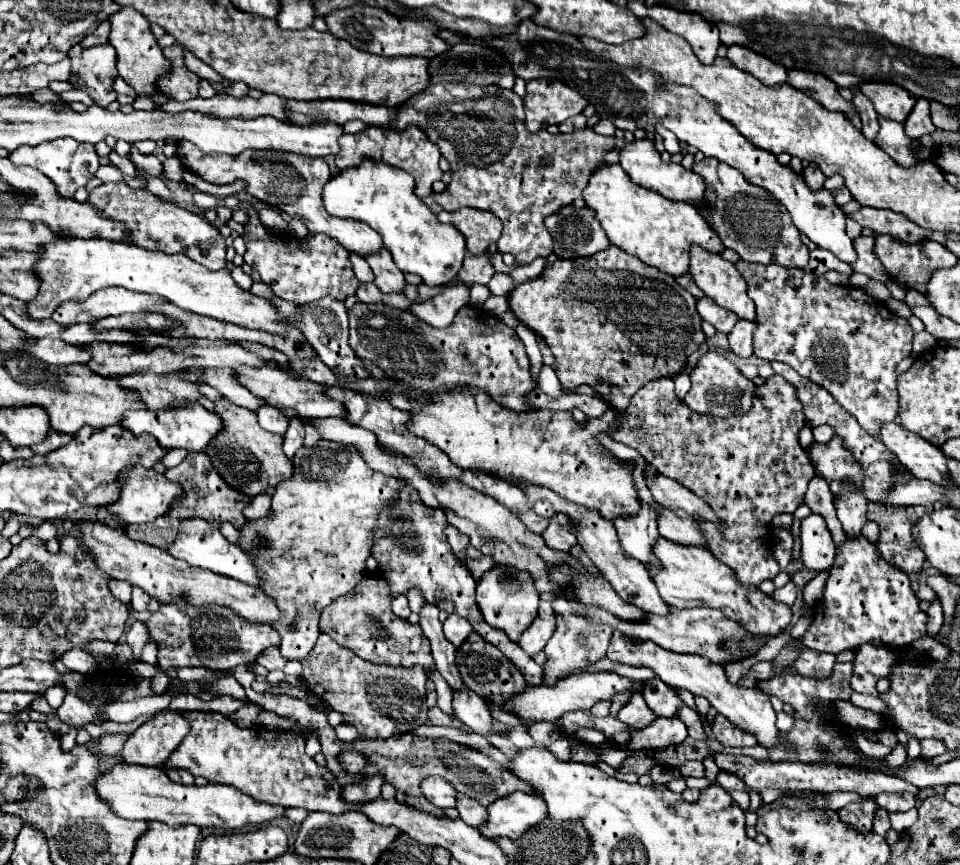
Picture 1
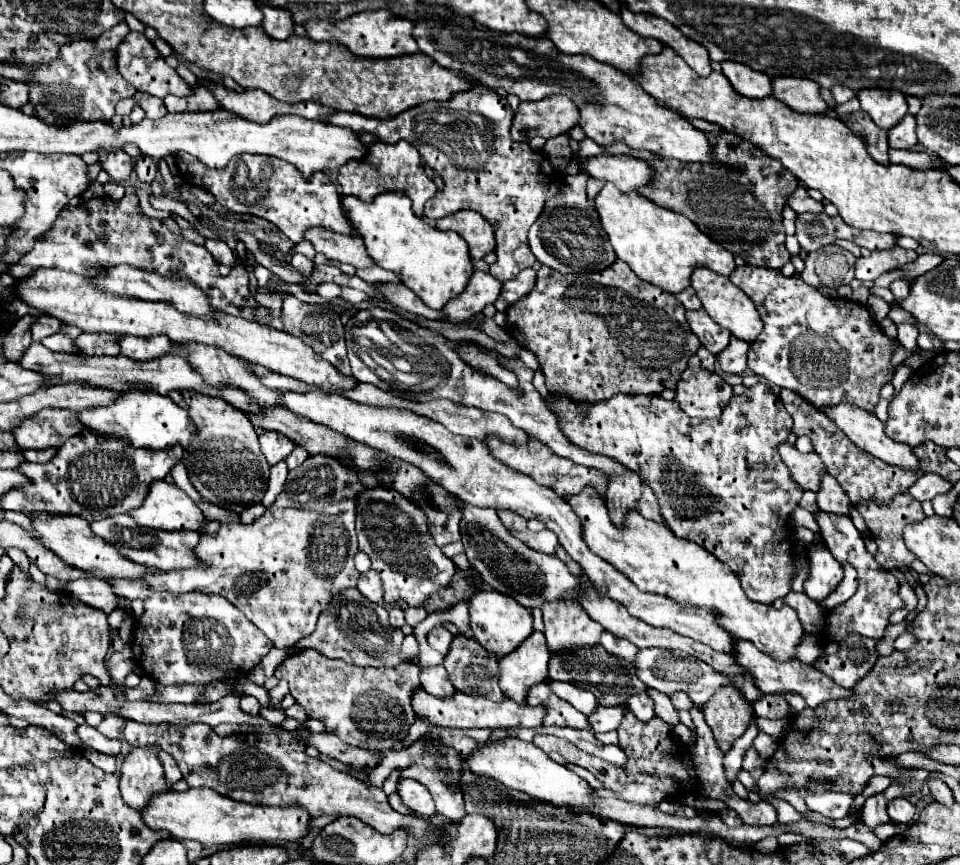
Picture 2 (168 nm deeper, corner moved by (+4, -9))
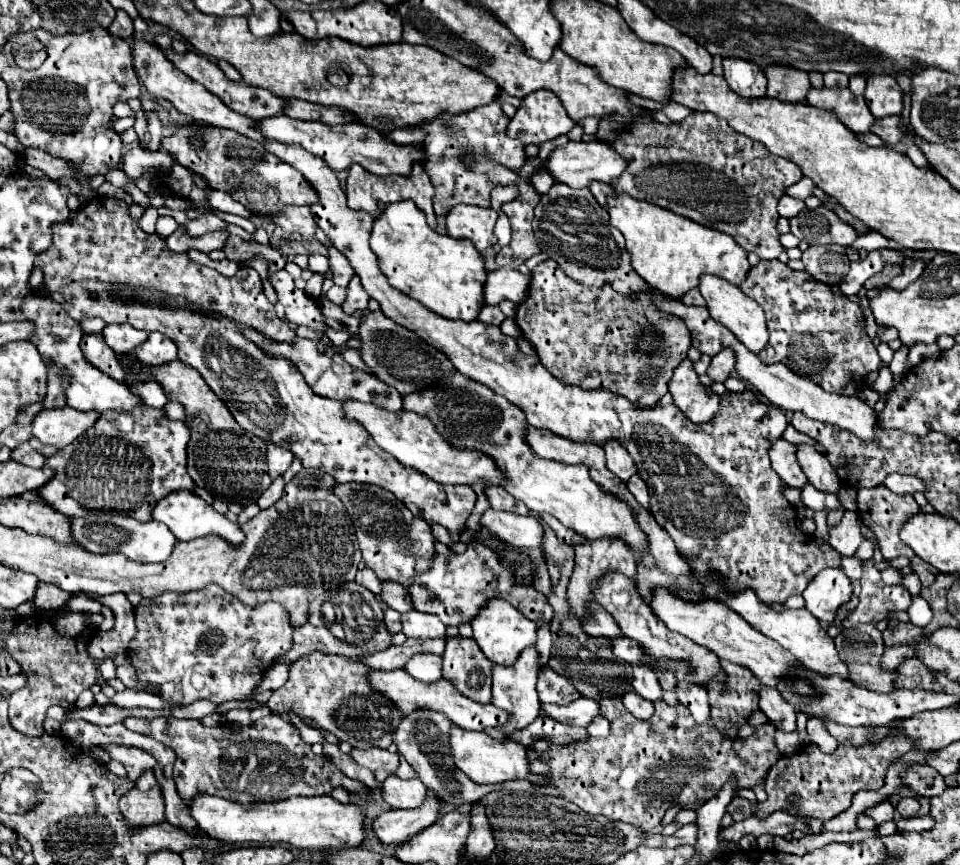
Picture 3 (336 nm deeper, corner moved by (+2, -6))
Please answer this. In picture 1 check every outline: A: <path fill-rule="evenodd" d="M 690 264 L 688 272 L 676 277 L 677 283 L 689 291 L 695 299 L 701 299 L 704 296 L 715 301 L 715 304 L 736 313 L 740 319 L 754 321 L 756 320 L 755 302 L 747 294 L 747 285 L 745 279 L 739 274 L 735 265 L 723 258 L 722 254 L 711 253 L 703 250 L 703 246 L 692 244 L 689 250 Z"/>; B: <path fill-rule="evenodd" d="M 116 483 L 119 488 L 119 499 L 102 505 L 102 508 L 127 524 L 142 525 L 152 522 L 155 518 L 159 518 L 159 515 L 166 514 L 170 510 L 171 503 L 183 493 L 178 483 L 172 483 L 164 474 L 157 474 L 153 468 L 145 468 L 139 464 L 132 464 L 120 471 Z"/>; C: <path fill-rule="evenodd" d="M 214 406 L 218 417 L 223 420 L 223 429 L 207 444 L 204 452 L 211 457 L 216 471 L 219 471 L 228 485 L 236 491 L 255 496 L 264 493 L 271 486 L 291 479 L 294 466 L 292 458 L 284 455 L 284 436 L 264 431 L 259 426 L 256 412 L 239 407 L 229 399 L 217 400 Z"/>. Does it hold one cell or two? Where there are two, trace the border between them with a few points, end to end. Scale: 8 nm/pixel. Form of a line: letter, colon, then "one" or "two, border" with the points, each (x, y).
A: two, border (688, 272), (696, 284), (704, 295)
B: one
C: one

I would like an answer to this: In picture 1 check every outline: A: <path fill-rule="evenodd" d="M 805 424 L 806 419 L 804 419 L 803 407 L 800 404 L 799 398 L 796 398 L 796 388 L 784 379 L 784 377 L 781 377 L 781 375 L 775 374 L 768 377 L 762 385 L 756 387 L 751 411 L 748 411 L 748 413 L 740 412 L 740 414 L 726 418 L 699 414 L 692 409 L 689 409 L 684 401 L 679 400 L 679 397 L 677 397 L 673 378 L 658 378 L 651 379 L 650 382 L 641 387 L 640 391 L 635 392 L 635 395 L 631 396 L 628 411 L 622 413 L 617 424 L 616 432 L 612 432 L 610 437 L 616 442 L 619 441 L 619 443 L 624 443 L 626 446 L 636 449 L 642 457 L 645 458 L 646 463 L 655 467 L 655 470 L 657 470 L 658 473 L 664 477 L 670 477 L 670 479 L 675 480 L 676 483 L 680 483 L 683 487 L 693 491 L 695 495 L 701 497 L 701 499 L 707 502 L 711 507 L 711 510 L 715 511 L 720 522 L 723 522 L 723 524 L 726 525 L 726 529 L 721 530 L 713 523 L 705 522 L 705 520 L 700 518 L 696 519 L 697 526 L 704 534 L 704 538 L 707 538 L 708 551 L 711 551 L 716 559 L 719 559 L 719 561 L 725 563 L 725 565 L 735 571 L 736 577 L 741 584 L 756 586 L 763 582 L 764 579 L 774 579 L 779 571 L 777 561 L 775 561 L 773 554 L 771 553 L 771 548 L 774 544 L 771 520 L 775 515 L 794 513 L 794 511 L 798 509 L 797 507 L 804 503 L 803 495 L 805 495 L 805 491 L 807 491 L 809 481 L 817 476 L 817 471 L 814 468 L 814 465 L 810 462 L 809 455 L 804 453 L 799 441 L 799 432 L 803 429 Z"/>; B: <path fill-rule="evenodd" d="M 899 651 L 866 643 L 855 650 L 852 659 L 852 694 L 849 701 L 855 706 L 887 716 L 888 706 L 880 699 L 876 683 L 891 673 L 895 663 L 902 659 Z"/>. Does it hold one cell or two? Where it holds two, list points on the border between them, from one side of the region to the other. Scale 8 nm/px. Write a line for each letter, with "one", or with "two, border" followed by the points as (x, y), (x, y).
A: one
B: two, border (852, 692), (854, 690), (879, 697)

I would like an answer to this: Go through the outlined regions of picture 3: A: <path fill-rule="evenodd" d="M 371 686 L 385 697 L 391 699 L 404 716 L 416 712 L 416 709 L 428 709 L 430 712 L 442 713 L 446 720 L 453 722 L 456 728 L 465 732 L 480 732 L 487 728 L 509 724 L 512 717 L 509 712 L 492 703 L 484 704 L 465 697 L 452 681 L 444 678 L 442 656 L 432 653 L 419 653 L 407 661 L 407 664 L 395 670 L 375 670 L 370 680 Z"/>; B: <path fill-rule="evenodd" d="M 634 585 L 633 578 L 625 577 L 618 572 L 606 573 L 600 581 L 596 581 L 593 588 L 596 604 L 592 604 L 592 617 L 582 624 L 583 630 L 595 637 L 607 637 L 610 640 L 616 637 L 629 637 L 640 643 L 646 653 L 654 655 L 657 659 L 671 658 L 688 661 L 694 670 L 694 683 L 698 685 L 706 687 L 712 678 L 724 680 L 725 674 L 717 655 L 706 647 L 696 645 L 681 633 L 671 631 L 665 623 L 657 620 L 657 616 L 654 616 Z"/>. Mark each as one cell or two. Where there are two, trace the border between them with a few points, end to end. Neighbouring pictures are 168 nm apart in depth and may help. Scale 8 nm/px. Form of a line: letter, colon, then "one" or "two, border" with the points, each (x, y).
A: two, border (403, 666), (411, 676), (425, 683), (431, 683), (441, 677), (443, 678)
B: two, border (596, 604), (600, 604), (608, 612), (623, 635)

